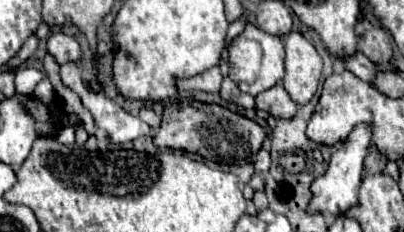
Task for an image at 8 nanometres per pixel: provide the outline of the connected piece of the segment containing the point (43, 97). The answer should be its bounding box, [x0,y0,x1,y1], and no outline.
[32,77,54,103]

